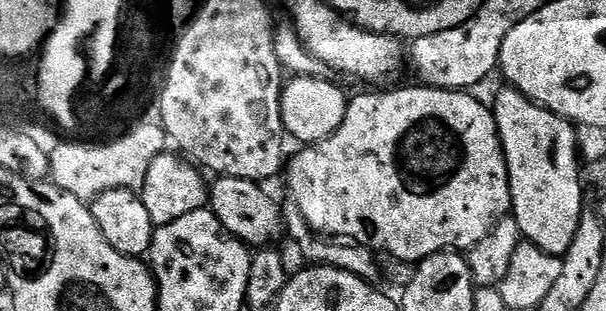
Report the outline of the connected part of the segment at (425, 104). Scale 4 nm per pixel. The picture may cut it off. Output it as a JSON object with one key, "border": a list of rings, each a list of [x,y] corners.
{"border":[[[417,87],[398,88],[395,92],[366,92],[355,100],[353,97],[346,105],[346,116],[342,120],[342,125],[332,136],[318,141],[313,146],[303,147],[303,152],[289,157],[284,177],[286,176],[287,182],[290,183],[290,192],[294,195],[295,206],[298,207],[295,208],[297,215],[301,216],[315,233],[326,238],[349,238],[353,243],[365,246],[375,253],[387,252],[398,260],[417,262],[437,252],[475,248],[489,234],[494,223],[511,211],[510,175],[493,111],[487,105],[485,108],[474,94],[466,90]]]}

